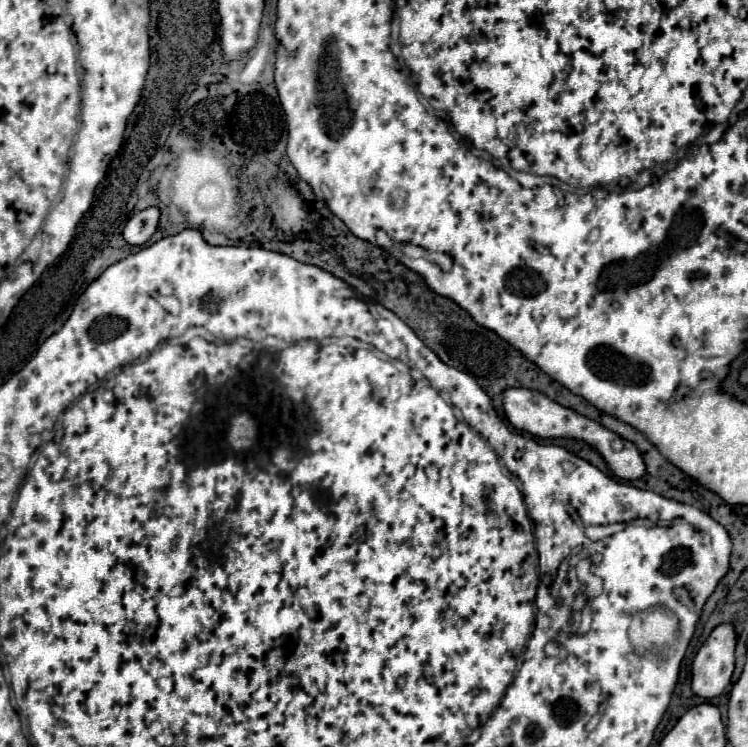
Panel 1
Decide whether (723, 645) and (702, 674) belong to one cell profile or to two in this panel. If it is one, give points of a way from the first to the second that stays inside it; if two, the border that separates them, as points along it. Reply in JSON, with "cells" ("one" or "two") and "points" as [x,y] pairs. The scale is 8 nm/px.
{"cells":"one","points":[[717,663]]}

